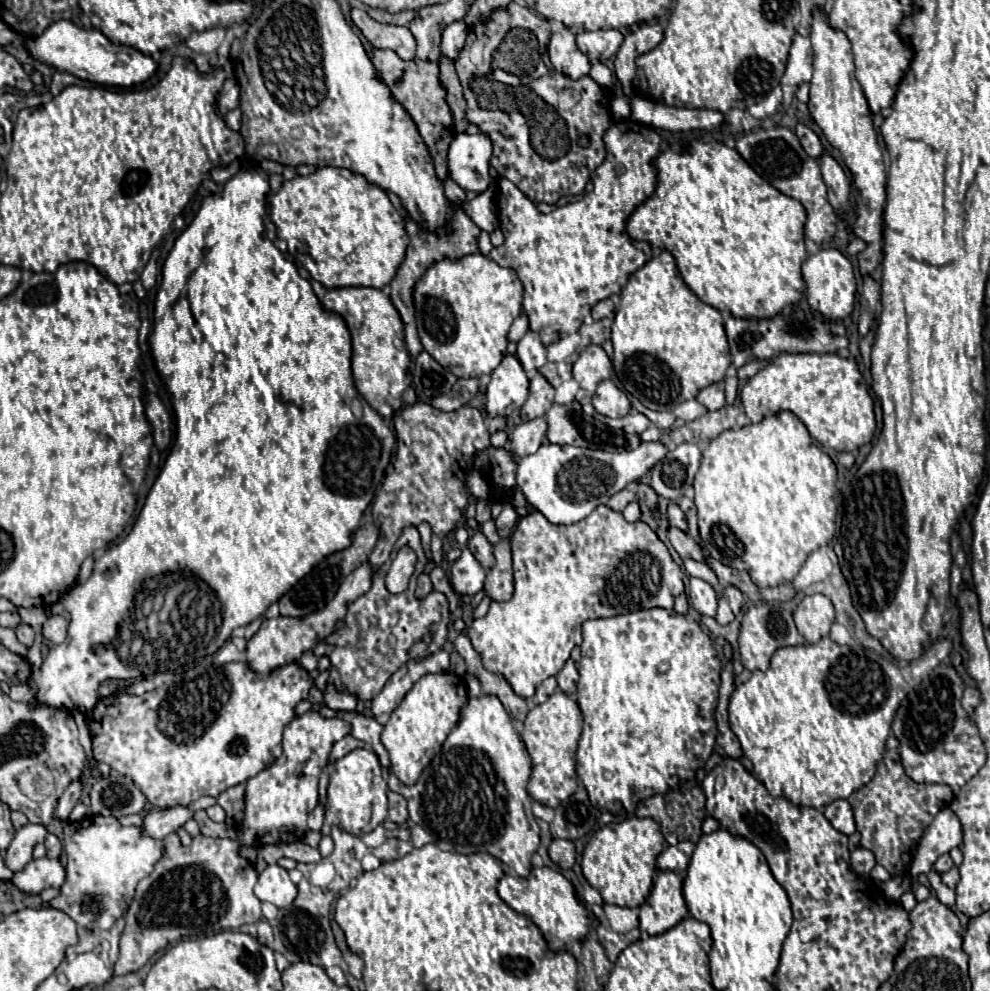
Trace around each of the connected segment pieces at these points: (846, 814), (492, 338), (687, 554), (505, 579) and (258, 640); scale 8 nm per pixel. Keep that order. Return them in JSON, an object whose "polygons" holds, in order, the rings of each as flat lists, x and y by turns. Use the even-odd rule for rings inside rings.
{"polygons":[[[835,800,825,808,827,820,843,834,851,836,855,832,855,820,853,820,853,810,847,800]],[[469,254,455,262,441,260,431,266,417,282,413,298,417,330,423,348,457,378,477,378,483,374,491,374,505,356,509,328,523,308,523,286,511,268,503,268,483,254]],[[669,528,667,530,667,538,673,544,673,548,677,550,677,554,681,558,693,558,697,562,705,562,705,552,701,548,699,542,695,542,691,536,687,536,685,532,677,530,677,528]],[[501,538,495,546,497,564,487,572,485,592,493,600,509,600,513,596,513,566,511,566,511,544,509,538]],[[365,562,365,564,361,564,357,570,353,570,343,580,343,584,339,586,335,598,323,610,317,610,315,614,309,614,307,618,285,618,285,616,279,616,279,618,265,620,261,624,259,632,247,644,247,662,249,662,249,666,255,672,267,676,271,670,275,670,279,666,285,666,289,662,297,662,303,652,313,650,323,638,327,638,335,630,335,624,345,618,347,606,355,598,365,594,369,588,371,588,371,566]]]}

